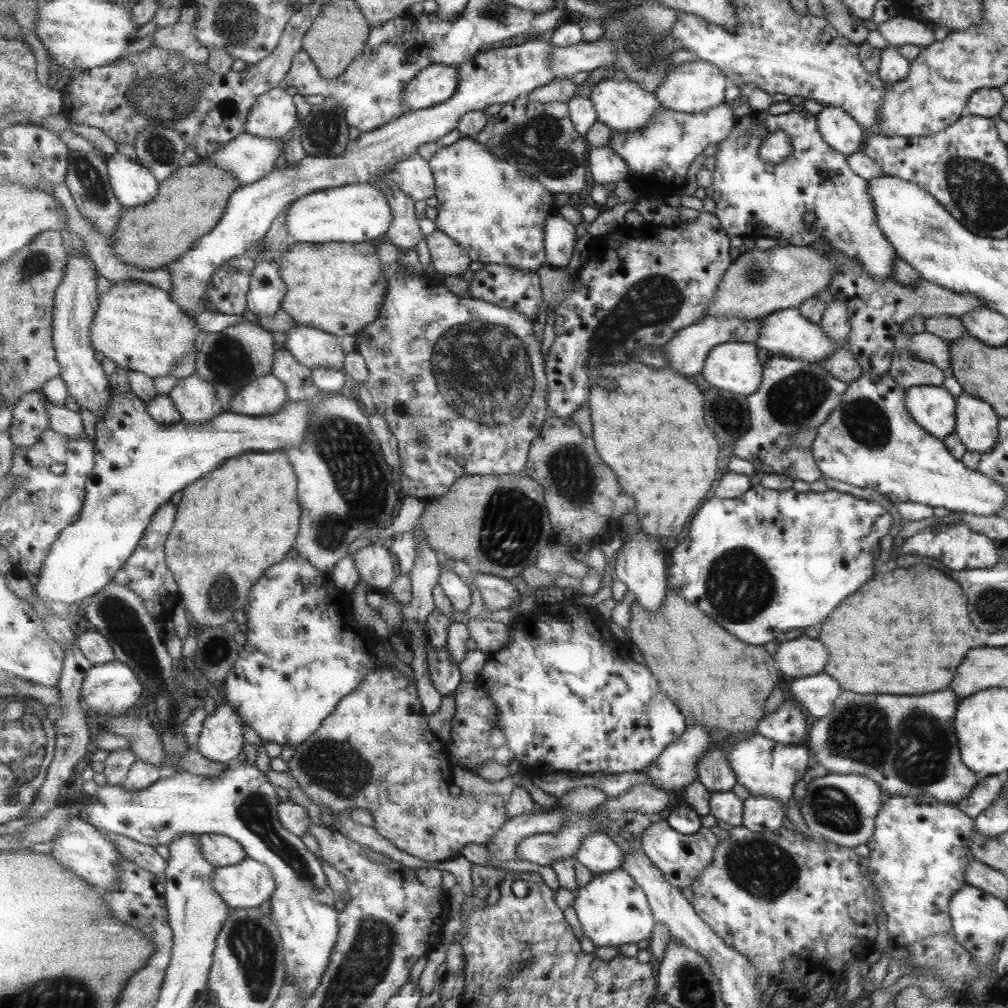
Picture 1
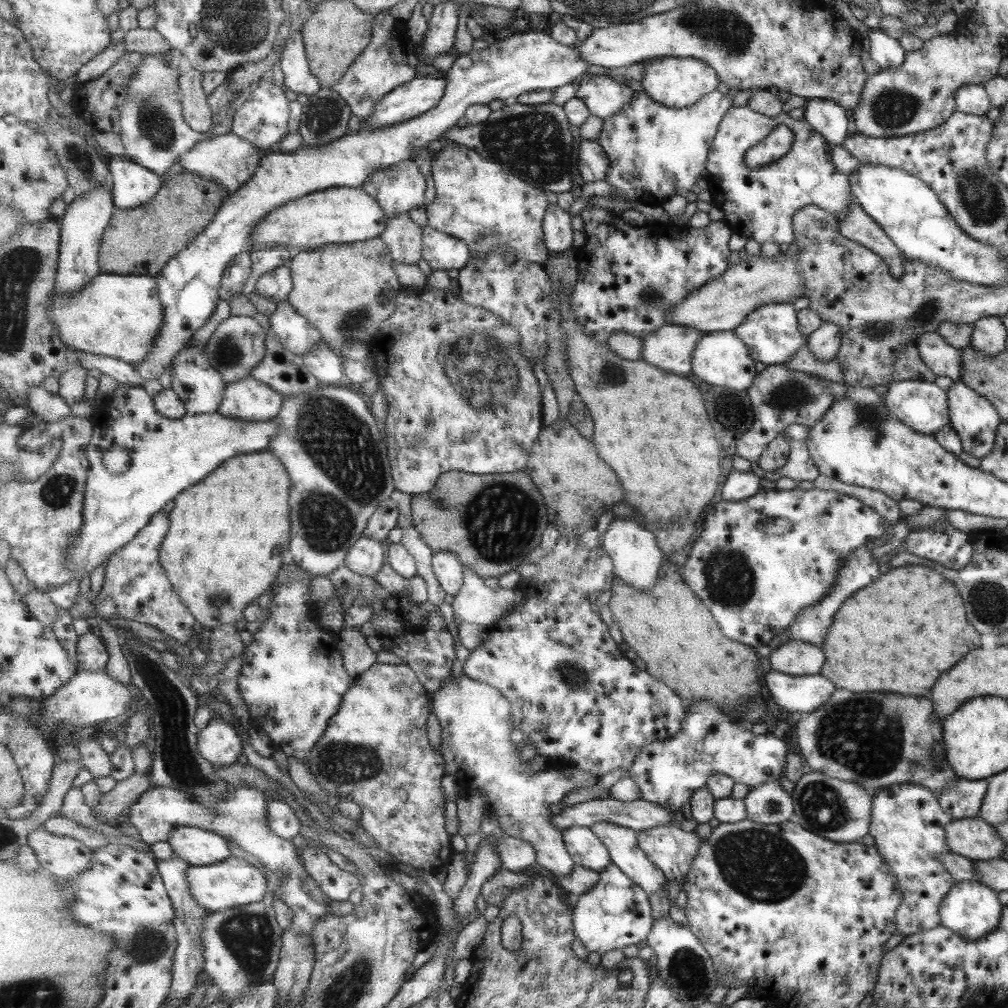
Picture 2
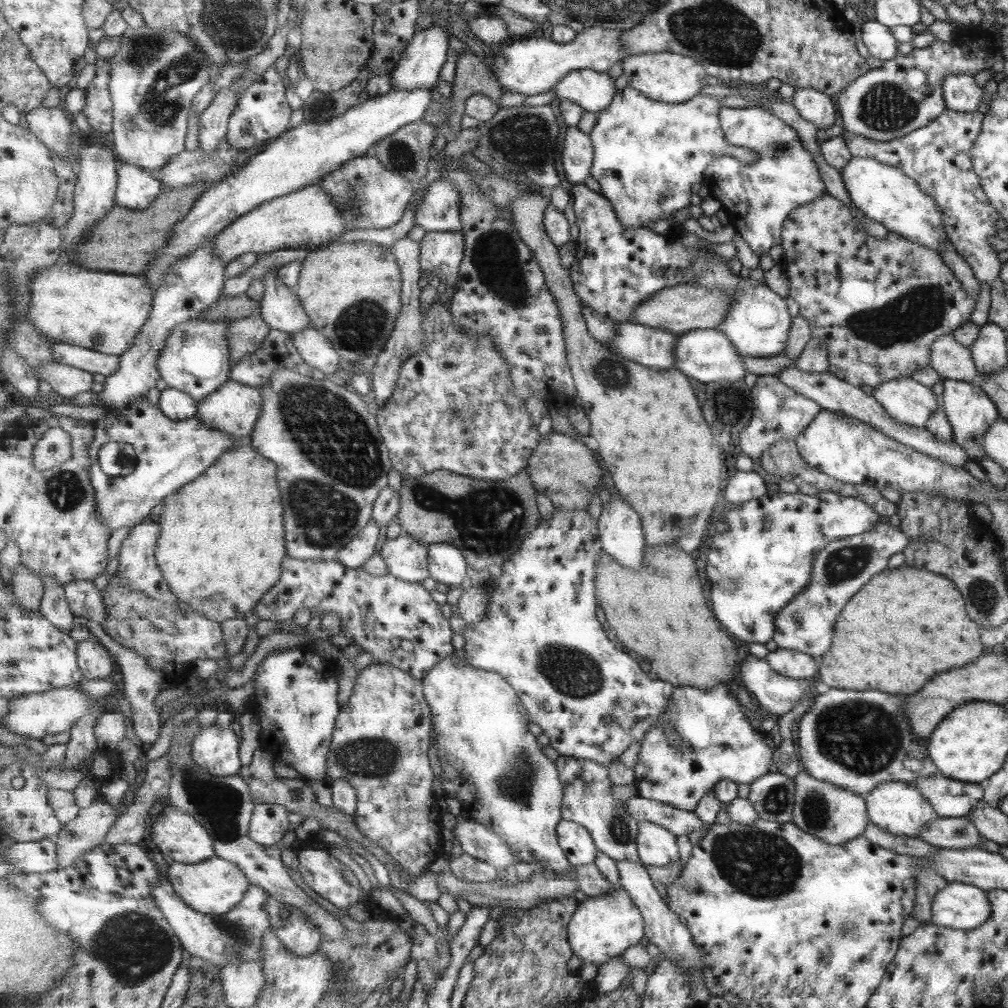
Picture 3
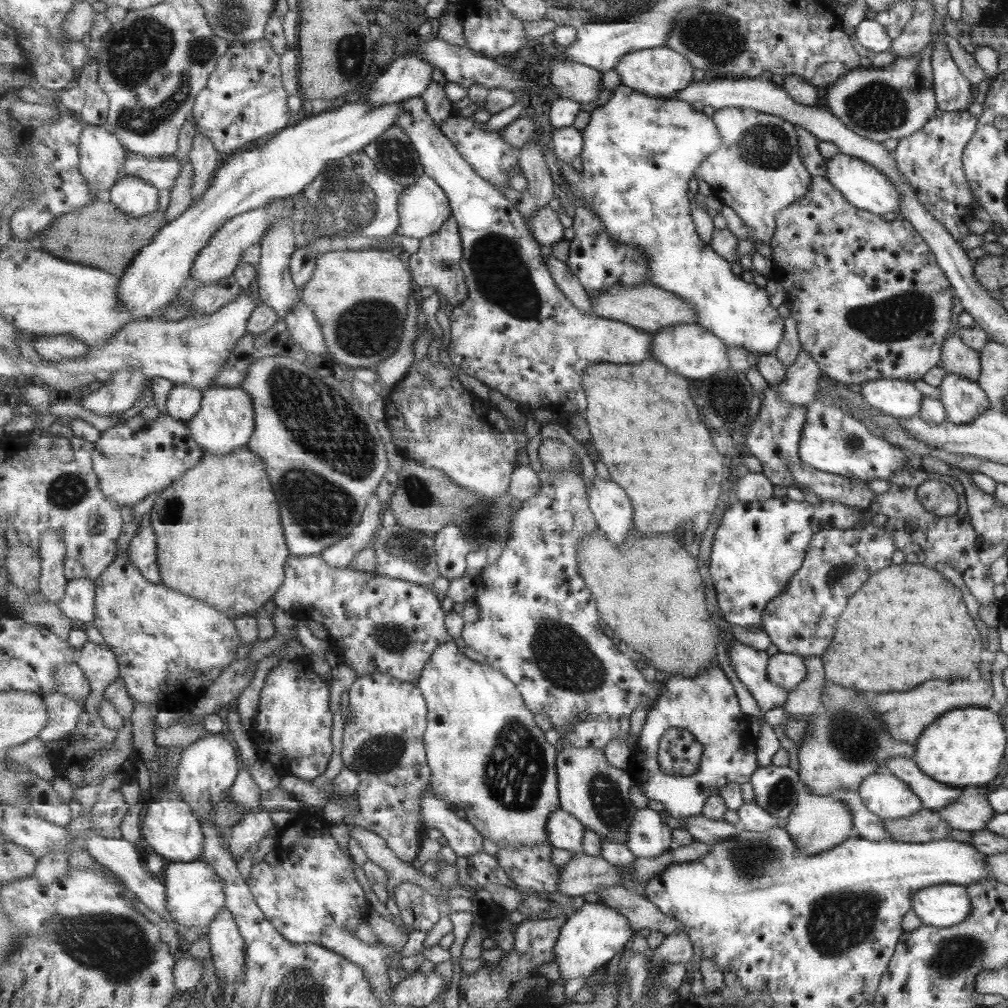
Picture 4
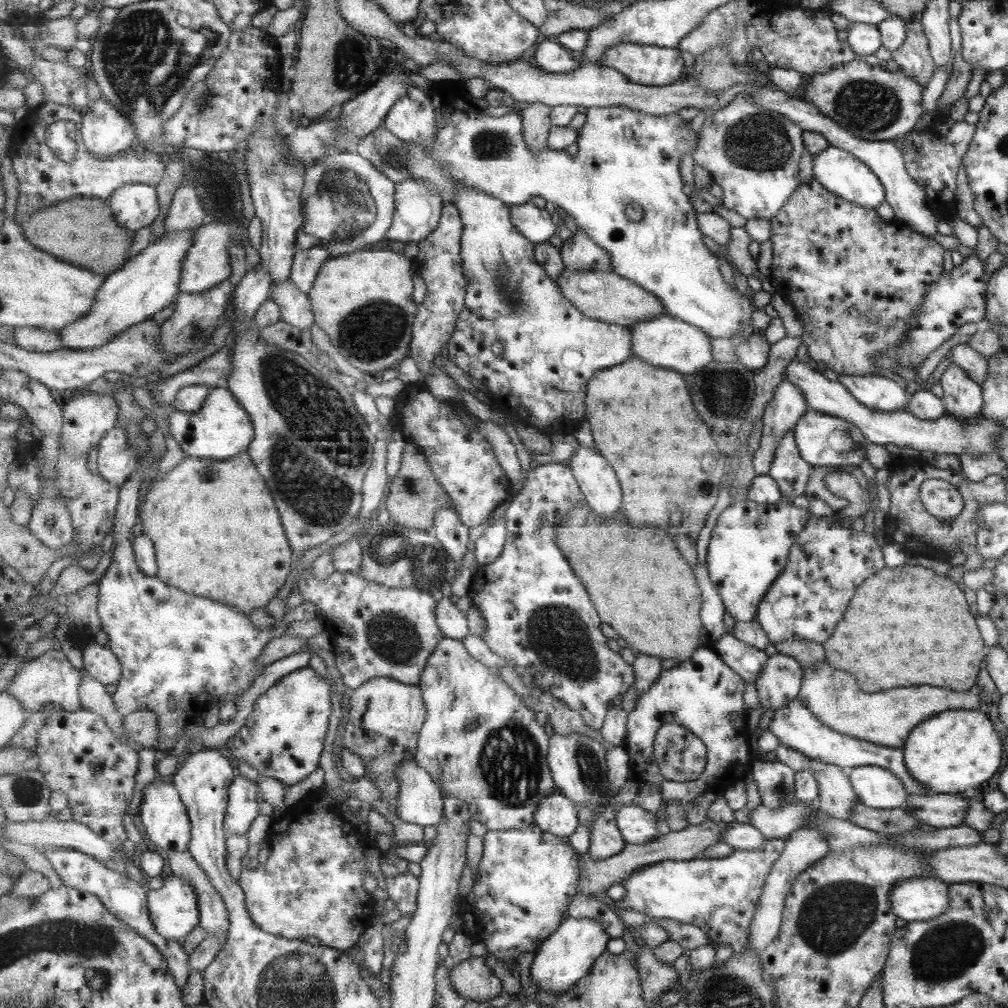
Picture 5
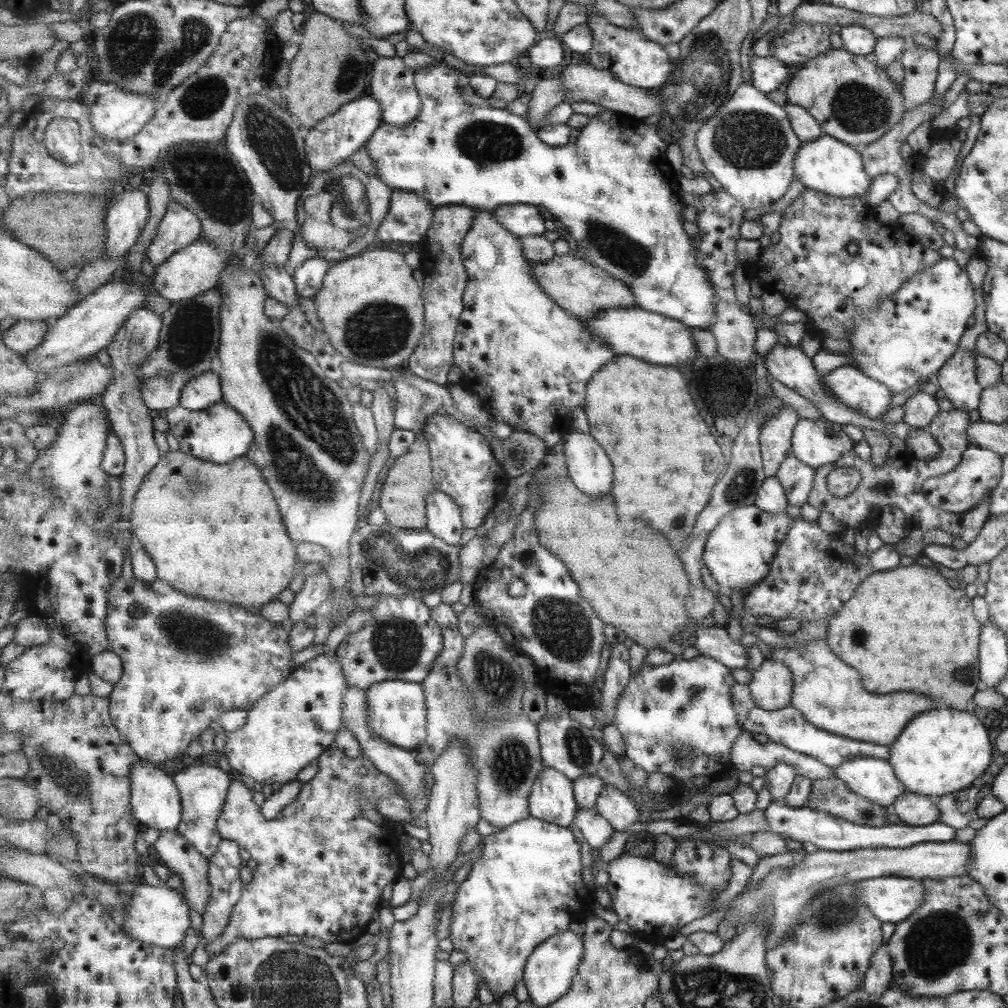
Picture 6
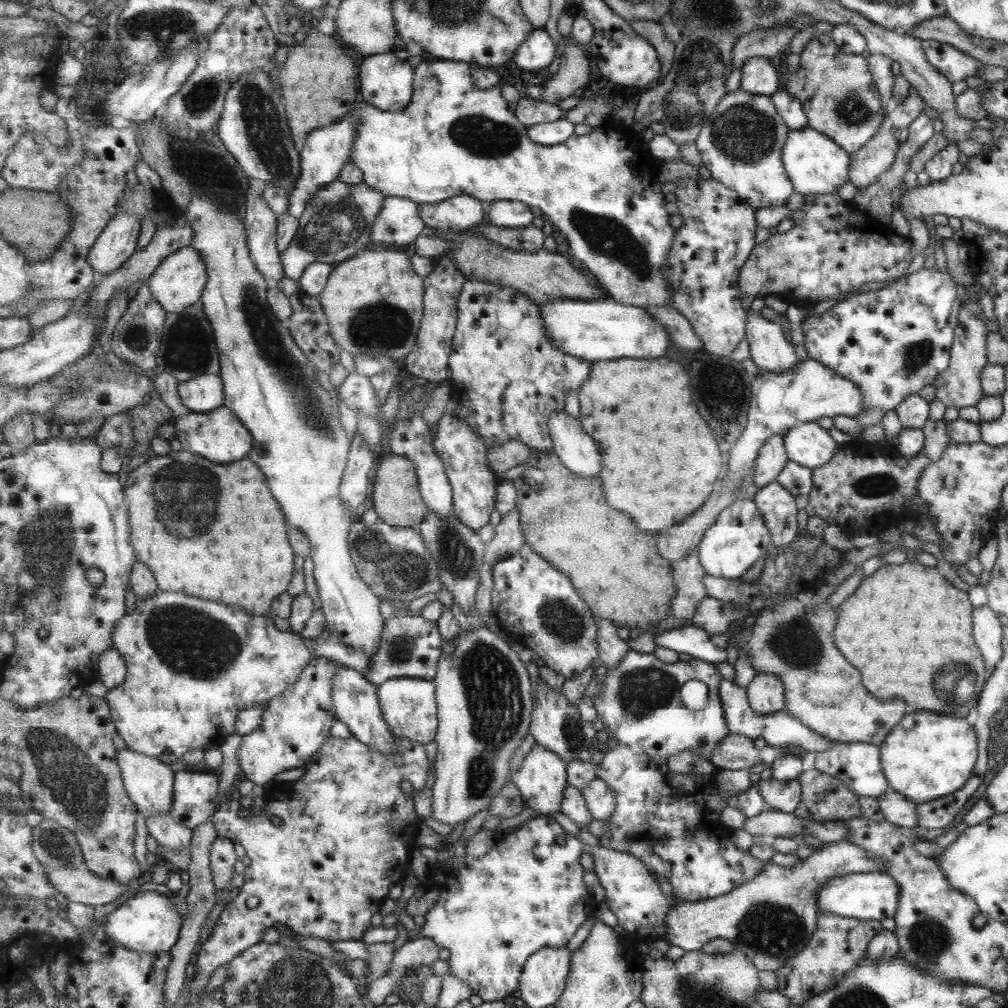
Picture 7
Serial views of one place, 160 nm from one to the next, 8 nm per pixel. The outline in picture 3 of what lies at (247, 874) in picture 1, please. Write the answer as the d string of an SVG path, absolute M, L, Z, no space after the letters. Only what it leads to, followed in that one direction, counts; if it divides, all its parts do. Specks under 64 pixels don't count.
M217 856L197 864L172 862L168 868L167 879L193 910L206 915L224 915L231 912L251 887L251 881L233 861Z

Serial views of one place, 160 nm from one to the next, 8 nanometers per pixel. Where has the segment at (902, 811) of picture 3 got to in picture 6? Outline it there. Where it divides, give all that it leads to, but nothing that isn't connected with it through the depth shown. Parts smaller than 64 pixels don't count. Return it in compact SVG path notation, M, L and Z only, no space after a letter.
M857 755L843 759L831 769L834 777L842 780L851 792L881 807L890 808L904 790L887 760Z

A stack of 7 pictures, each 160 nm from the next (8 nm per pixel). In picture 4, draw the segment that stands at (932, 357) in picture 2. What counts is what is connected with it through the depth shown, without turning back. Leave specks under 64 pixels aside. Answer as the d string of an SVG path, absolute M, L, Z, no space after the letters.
M957 333L945 337L942 343L940 362L947 374L966 377L976 381L980 376L980 356L969 349Z

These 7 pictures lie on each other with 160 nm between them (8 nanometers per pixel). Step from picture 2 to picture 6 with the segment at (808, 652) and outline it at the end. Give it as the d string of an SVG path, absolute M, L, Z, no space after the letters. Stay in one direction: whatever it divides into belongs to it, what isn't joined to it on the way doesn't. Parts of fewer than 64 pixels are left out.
M766 658L757 670L751 672L750 687L754 705L772 711L789 706L794 682L792 673L780 661Z

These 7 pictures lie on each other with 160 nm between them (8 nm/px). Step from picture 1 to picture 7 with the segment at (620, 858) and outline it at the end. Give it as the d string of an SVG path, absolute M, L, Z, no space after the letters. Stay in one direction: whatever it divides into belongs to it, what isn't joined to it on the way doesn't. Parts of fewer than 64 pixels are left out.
M537 743L525 755L520 770L512 776L512 781L521 789L527 801L527 806L534 809L539 815L555 816L561 810L563 791L568 784L568 764L556 752L550 751L542 744Z

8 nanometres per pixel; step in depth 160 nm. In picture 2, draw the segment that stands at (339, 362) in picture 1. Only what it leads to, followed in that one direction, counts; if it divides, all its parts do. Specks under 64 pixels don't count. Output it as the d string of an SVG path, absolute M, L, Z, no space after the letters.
M288 300L278 304L269 322L271 334L277 335L285 348L297 356L307 356L317 343L323 341L316 325L311 324Z

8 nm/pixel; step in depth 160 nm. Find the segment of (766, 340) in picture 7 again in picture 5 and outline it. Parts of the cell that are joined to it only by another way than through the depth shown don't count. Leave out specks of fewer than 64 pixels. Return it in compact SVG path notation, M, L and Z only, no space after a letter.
M796 358L787 363L782 378L792 382L797 390L800 390L807 407L815 412L828 413L849 421L860 429L867 441L879 444L879 446L894 444L913 448L919 452L928 450L937 454L954 454L955 456L961 453L973 453L974 455L995 453L992 438L1003 428L1001 423L984 417L981 417L977 423L963 425L951 416L943 415L933 420L921 420L906 410L886 413L874 411L872 408L869 409L859 404L839 381L827 379L821 372L811 369L809 365Z

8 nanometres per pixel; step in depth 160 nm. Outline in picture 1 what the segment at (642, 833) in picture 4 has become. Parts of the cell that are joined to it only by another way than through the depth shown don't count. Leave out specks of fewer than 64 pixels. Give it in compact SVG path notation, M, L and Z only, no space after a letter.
M661 820L645 830L642 851L664 872L673 886L681 889L692 886L700 872L710 866L720 839L711 828L701 827L696 833L687 835L673 830L666 820Z

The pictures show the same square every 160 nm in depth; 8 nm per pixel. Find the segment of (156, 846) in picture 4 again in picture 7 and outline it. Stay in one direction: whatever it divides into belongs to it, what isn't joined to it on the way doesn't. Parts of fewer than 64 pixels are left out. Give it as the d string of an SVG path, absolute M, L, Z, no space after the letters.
M132 748L120 750L119 763L124 777L125 788L129 796L138 806L138 810L145 818L153 815L169 813L172 810L174 799L174 784L176 783L176 772L172 765L165 764L165 761L147 756L142 752L134 751Z

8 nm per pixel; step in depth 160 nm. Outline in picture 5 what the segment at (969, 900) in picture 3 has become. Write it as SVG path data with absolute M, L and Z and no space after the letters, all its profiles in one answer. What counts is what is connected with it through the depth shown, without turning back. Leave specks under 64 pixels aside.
M931 876L900 880L888 892L891 911L906 923L932 919L947 911L948 886Z

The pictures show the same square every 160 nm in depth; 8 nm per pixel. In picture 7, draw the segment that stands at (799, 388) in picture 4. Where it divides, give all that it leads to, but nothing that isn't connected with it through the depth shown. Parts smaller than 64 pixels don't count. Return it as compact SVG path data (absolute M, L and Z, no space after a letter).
M772 436L765 440L752 468L754 488L763 488L773 481L787 460L782 436Z

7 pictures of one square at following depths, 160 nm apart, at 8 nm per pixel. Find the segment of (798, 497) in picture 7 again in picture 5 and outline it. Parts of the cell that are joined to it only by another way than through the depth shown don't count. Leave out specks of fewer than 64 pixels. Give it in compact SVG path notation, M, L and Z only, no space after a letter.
M789 430L778 442L769 470L766 472L779 487L783 496L793 498L804 494L812 465L805 461L798 451L794 432Z

